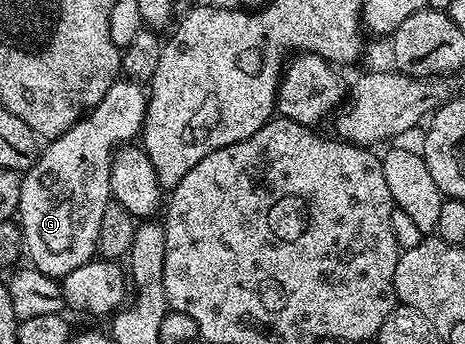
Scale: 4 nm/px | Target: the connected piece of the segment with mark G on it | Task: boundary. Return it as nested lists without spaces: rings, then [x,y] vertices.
[[[118,80],[107,96],[63,136],[52,139],[37,155],[37,163],[24,171],[16,217],[24,253],[39,272],[52,275],[53,266],[72,268],[94,261],[98,253],[103,208],[111,201],[109,177],[115,148],[132,143],[145,123],[147,90],[140,82]]]

